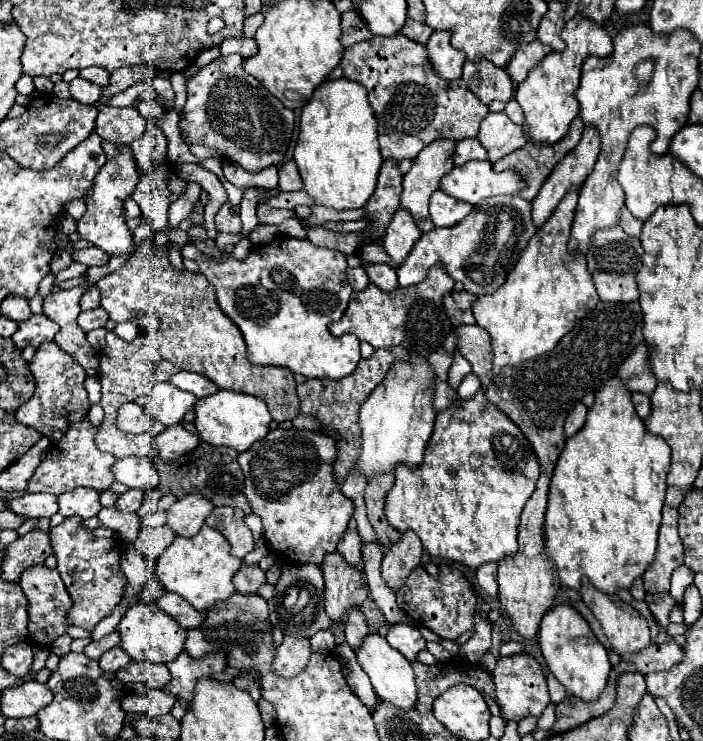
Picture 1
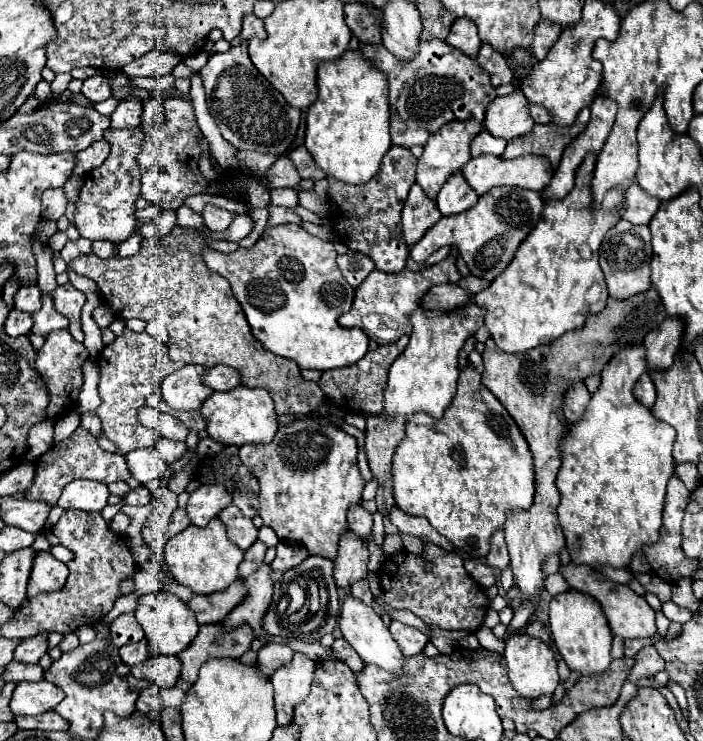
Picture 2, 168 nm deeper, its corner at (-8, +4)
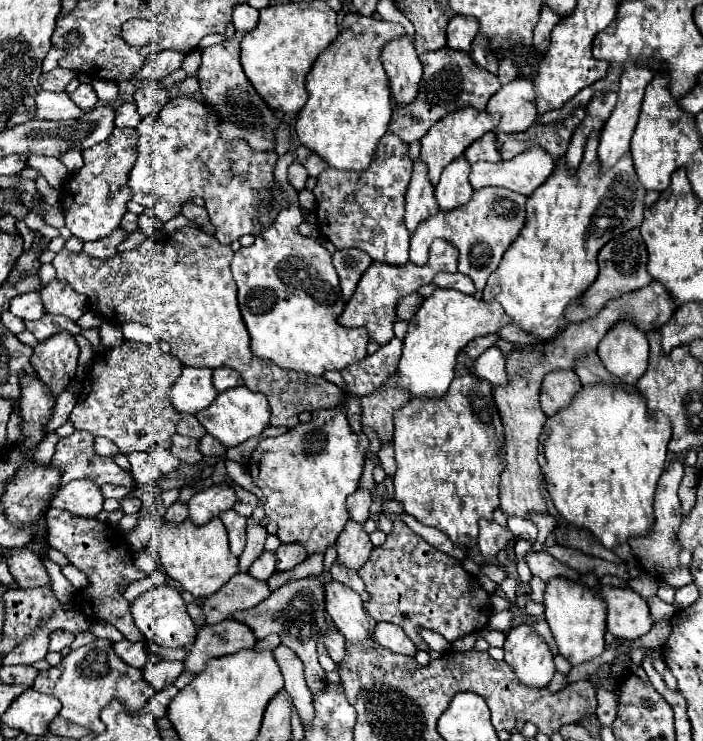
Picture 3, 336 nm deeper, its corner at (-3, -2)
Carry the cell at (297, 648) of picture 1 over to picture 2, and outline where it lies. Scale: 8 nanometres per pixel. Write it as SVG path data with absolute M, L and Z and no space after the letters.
M295 653L291 665L285 665L271 675L271 683L275 689L277 725L289 725L293 721L295 707L303 703L309 693L313 671L315 663L307 655Z

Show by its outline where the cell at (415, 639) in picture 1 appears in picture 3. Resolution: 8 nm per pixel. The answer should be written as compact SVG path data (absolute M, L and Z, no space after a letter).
M376 623L374 627L374 637L376 643L390 649L392 653L402 653L402 655L416 655L416 645L410 641L410 637L402 631L402 627L394 623Z

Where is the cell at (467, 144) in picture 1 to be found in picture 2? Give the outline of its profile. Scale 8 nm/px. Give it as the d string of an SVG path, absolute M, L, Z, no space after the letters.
M481 131L473 141L471 141L471 157L479 157L483 153L491 155L503 155L507 141L493 137L489 131Z

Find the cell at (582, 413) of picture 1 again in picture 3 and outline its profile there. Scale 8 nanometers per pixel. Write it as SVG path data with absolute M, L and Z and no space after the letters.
M554 371L552 375L546 375L542 381L542 393L540 393L540 403L542 411L552 417L564 407L574 401L582 385L578 383L578 377L574 371Z

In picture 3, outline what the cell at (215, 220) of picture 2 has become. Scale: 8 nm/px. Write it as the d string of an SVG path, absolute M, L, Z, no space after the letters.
M188 201L188 203L182 205L182 215L186 219L190 219L192 223L196 223L198 227L202 227L202 231L206 231L208 235L214 235L214 227L212 227L212 221L208 217L206 207L198 207L198 205L194 205L194 203Z

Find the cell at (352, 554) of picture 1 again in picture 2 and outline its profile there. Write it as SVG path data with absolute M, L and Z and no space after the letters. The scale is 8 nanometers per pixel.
M361 503L351 505L349 513L347 513L347 521L349 521L349 529L353 529L359 537L367 537L367 533L371 531L373 525L373 515L369 511L363 509Z

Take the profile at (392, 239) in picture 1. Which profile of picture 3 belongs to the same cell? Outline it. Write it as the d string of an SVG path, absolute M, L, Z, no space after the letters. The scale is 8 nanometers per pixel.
M414 161L414 173L406 191L406 213L404 213L404 223L408 233L414 235L416 227L436 213L438 213L438 203L434 197L434 187L426 177L426 167L420 161Z

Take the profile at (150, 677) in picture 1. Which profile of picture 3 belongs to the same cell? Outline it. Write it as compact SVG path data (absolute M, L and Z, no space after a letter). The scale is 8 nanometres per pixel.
M156 661L156 663L146 665L144 679L146 679L146 683L150 683L154 687L154 691L162 691L170 683L174 683L174 679L182 671L184 671L182 661Z

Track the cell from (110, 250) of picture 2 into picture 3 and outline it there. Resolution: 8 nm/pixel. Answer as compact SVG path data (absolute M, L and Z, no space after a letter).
M120 227L118 231L114 231L112 235L108 235L108 237L104 237L104 239L98 239L98 241L92 241L92 243L84 243L84 253L90 255L90 257L94 257L94 259L110 259L110 257L114 257L114 255L118 253L116 247L118 247L128 235L132 235L132 233Z

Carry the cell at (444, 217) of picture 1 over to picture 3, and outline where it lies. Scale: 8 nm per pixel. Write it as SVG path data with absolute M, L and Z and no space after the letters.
M464 157L454 159L440 177L440 183L436 185L436 201L440 205L440 211L452 211L462 205L466 205L472 199L472 185L468 183L470 163Z

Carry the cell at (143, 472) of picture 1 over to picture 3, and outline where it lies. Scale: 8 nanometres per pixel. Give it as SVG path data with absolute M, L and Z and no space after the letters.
M130 453L128 461L130 461L130 473L132 473L136 485L154 483L160 477L160 473L152 467L148 453Z

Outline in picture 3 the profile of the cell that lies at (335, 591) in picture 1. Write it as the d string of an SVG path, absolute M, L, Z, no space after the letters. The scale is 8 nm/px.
M348 521L336 541L338 561L348 569L358 571L370 557L372 549L374 549L374 545L370 543L370 537L364 533L362 525Z

